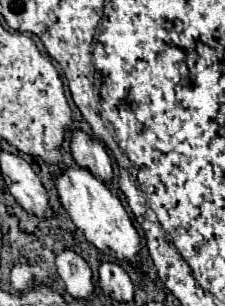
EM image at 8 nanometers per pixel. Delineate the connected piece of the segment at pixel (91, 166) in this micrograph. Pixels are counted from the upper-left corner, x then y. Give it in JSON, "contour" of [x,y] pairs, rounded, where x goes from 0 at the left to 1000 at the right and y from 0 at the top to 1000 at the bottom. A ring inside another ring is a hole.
{"contour":[[[311,425],[311,490],[347,542],[382,542],[409,569],[444,575],[462,595],[498,582],[498,529],[453,477],[364,425]]]}

